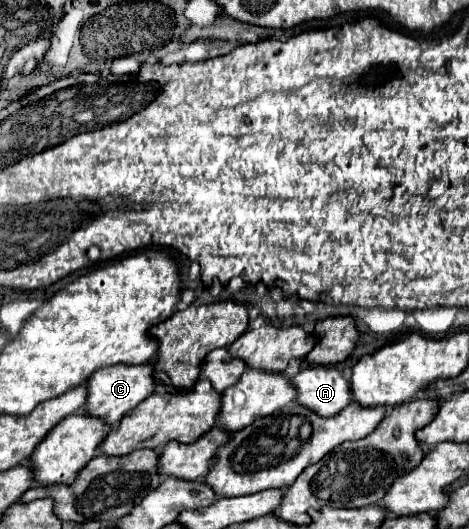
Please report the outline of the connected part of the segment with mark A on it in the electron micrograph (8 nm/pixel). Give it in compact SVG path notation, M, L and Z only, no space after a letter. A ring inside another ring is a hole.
M334 366L304 368L290 382L298 392L296 404L324 418L338 414L352 402L348 380Z

